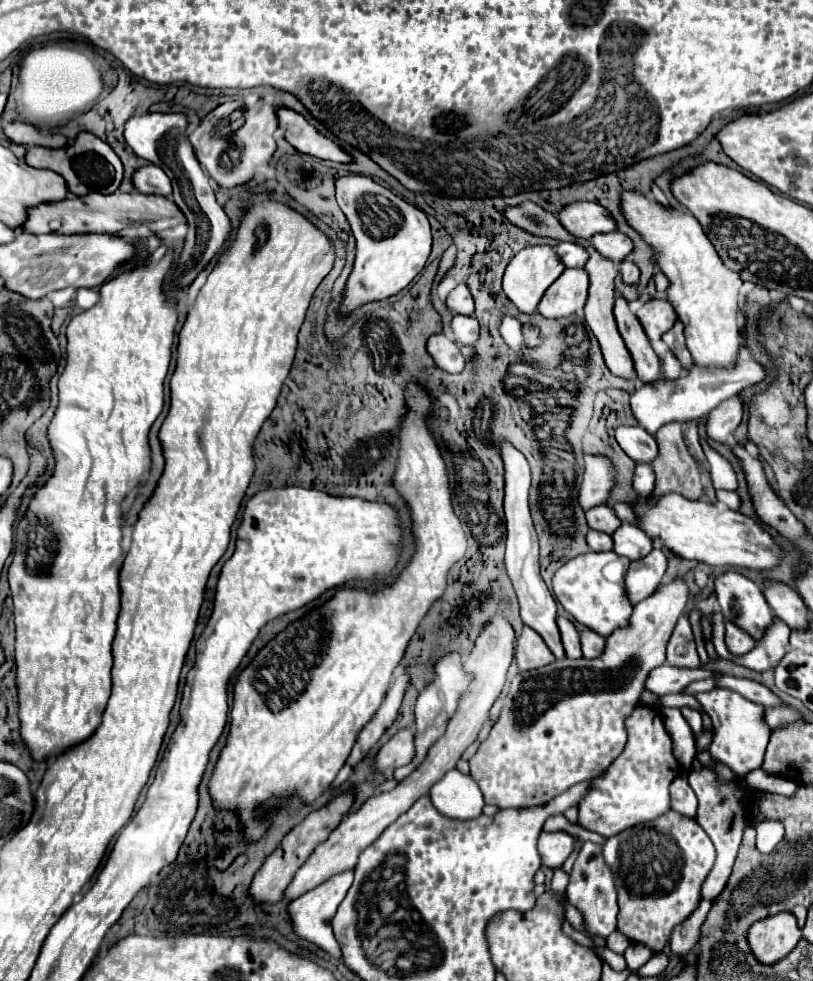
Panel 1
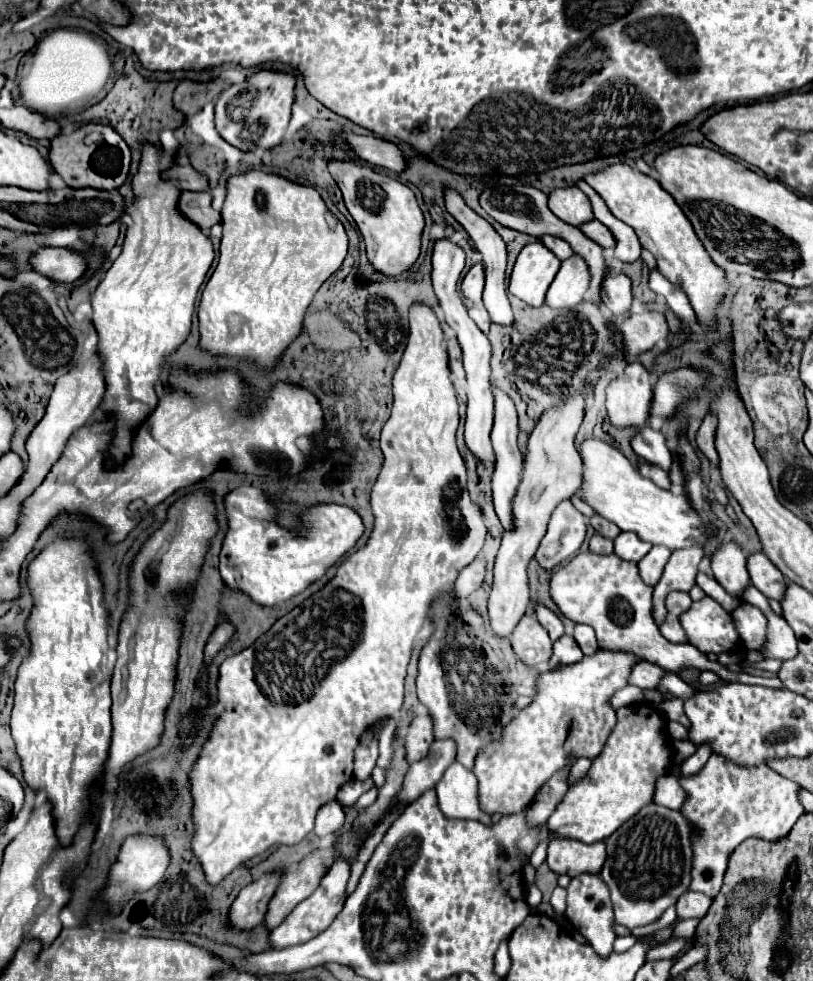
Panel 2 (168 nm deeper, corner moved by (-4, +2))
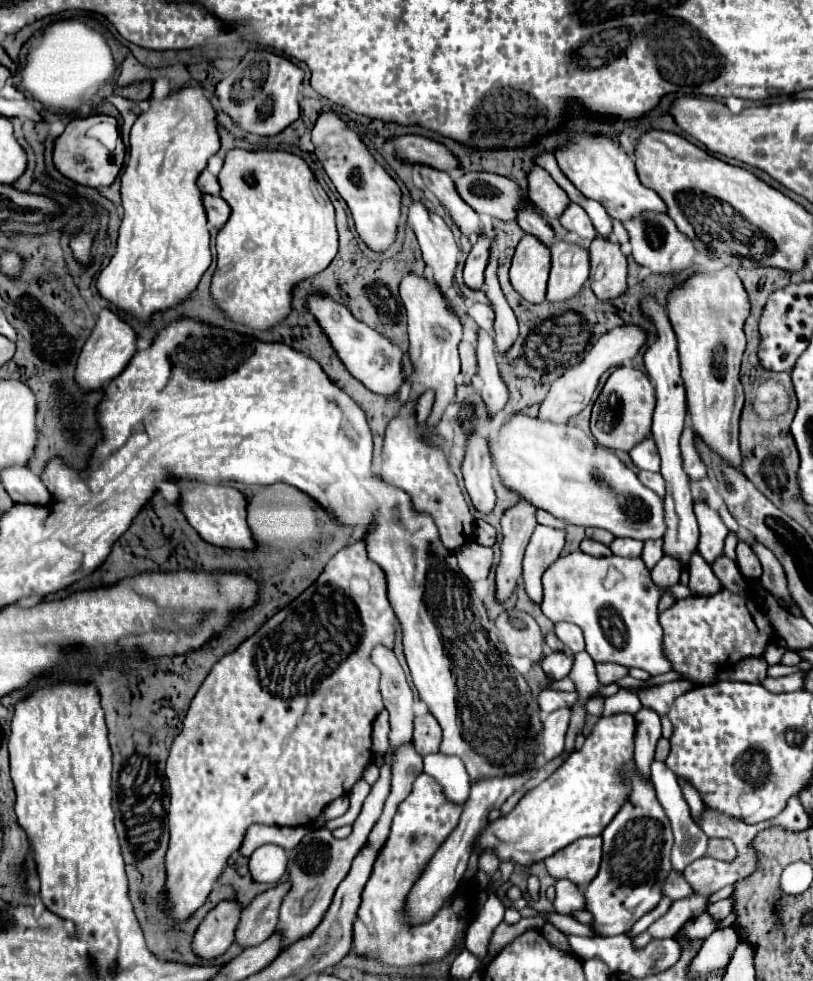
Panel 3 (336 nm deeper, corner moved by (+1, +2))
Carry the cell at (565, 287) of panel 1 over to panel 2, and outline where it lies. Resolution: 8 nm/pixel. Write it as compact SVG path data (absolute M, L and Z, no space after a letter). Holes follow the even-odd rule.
M577 254L561 262L561 268L547 292L545 304L551 308L561 310L573 310L581 300L589 286L589 268L585 260Z

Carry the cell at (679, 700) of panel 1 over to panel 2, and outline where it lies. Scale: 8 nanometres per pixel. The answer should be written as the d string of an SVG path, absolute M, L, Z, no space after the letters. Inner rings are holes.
M625 686L625 688L621 688L621 690L617 690L613 694L609 704L611 704L613 710L617 710L621 706L629 706L629 704L635 704L635 702L641 702L641 700L643 700L641 688L637 688L637 686Z

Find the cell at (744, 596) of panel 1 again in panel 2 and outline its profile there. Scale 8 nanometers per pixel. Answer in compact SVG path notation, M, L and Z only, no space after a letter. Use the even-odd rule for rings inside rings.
M725 542L715 550L711 556L711 570L723 588L737 598L749 584L747 556L735 542Z

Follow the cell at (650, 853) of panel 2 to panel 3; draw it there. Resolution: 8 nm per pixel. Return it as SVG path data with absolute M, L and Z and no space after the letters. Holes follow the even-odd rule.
M628 764L630 780L634 780L634 792L626 802L626 808L608 824L602 832L602 864L596 878L586 886L588 910L594 914L594 930L600 936L614 936L628 932L638 918L658 906L664 892L662 886L672 870L670 852L674 836L670 820L656 798L654 786L640 780L636 766Z

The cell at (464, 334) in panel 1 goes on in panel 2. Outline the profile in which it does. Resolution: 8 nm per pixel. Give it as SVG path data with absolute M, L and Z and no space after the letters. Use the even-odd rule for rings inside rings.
M473 306L473 308L469 308L469 314L471 314L471 318L475 320L475 324L487 334L487 332L489 332L489 324L491 324L491 318L489 318L487 310Z

